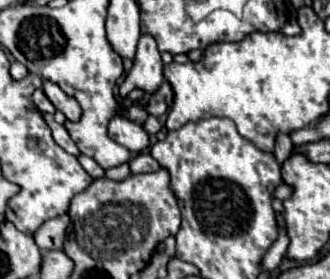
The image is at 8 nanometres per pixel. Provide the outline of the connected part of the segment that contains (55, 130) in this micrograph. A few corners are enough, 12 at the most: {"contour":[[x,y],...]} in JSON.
{"contour":[[42,113],[52,137],[66,153],[80,155],[66,127],[58,125],[50,113]]}

